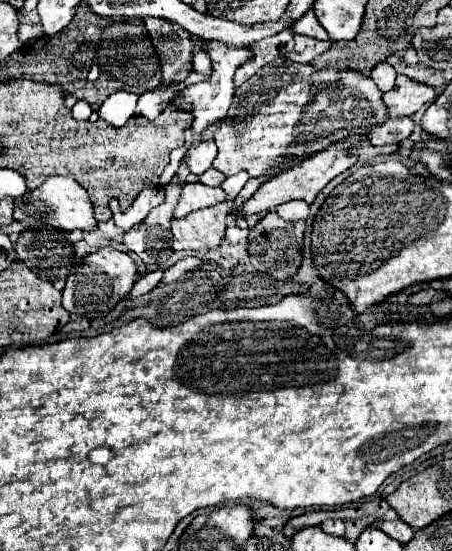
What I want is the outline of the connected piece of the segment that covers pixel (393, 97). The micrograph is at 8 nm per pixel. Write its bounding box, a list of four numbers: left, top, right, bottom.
[382,75,436,117]

